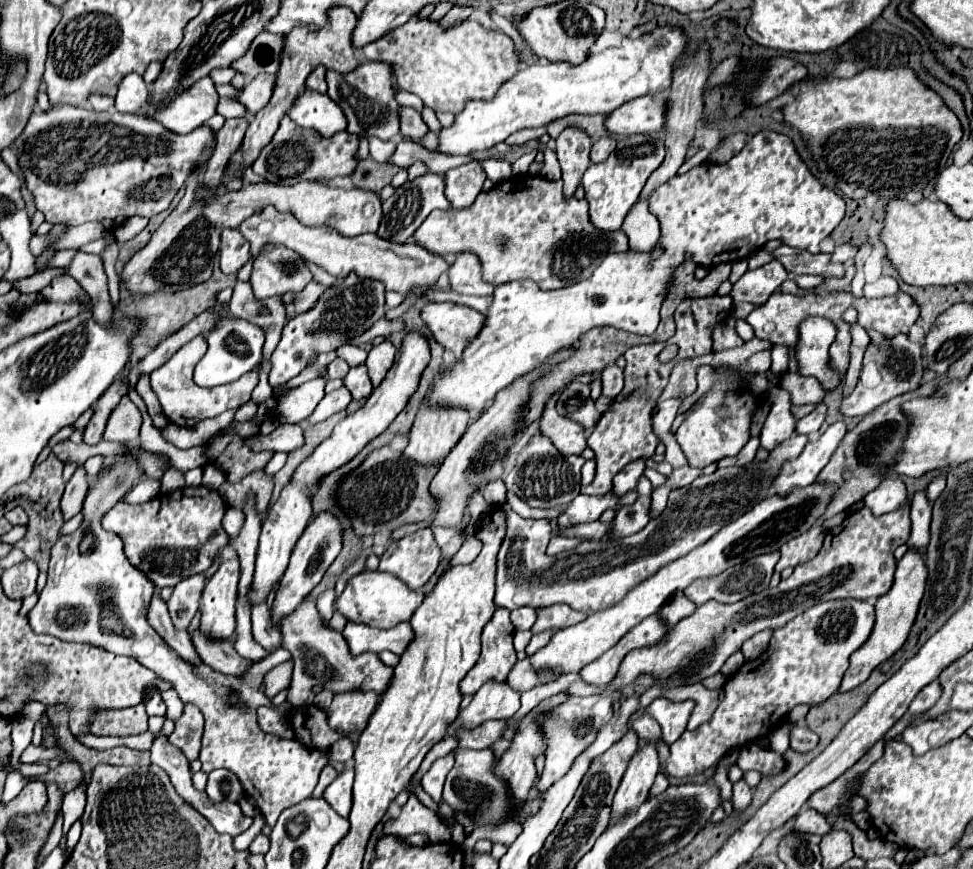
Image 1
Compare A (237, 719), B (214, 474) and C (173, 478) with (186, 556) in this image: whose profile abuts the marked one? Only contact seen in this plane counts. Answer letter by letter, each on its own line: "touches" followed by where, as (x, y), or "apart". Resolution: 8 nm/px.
A: touches (123, 545)
B: touches (208, 487)
C: touches (173, 490)

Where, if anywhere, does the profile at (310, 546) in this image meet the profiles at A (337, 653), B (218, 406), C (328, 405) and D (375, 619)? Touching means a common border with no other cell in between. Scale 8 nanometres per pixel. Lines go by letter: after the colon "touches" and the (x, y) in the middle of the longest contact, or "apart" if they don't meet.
A: touches (292, 612)
B: apart
C: apart
D: apart

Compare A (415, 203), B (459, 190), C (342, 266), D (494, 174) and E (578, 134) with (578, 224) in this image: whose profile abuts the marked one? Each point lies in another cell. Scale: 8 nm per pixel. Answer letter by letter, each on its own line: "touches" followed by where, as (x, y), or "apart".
A: touches (428, 215)
B: touches (469, 206)
C: touches (429, 250)
D: touches (503, 182)
E: touches (563, 192)

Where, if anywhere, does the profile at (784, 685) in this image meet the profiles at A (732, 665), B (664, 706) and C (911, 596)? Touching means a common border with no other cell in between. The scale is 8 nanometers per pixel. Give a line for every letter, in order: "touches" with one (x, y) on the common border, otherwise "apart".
A: touches (737, 670)
B: touches (678, 737)
C: touches (860, 645)

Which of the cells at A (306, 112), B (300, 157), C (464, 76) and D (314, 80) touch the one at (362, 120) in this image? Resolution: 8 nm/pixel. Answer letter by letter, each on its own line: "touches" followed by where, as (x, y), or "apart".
A: touches (340, 108)
B: touches (352, 133)
C: touches (384, 62)
D: touches (326, 81)

